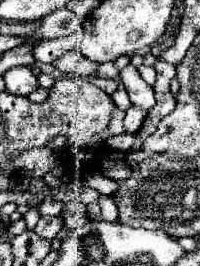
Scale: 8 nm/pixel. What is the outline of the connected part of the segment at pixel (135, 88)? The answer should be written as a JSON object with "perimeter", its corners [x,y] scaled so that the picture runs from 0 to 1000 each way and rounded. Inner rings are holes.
{"perimeter":[[[655,241],[625,248],[595,278],[595,293],[615,301],[625,331],[635,331],[635,353],[655,368],[655,391],[675,406],[705,406],[725,421],[745,421],[765,398],[775,398],[775,346],[765,331],[695,286],[685,256],[665,256]]]}

